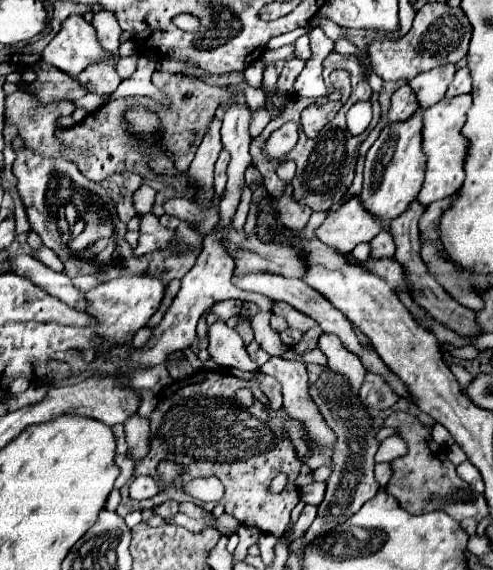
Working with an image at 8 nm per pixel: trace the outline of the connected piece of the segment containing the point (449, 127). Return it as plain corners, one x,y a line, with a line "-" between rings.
459,95
453,99
445,97
439,103
435,103
433,107
425,109
425,113
423,113
423,129
421,129
423,143
421,145
423,145
427,163
425,163
423,187
417,195
417,201
425,207
437,199
451,197
465,179
463,163
465,163
465,155
467,155
467,141
459,131
465,125
465,115
467,115
469,107
471,107
471,95

